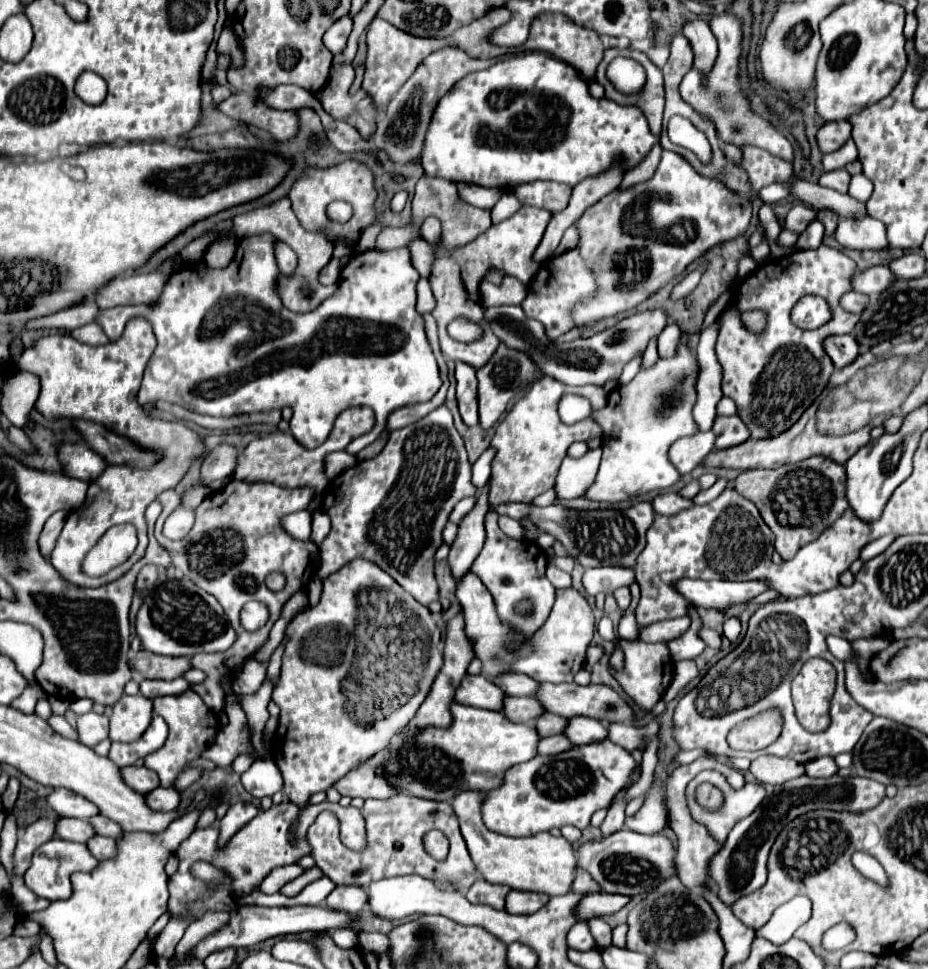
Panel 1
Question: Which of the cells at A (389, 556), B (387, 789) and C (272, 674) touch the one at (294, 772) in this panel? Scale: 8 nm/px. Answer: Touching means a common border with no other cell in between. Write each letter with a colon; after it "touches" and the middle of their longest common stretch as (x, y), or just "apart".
A: touches (385, 572)
B: touches (358, 764)
C: touches (281, 663)

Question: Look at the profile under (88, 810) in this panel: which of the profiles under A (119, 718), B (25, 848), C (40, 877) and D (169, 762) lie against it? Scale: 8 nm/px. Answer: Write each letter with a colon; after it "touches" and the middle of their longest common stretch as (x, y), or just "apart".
A: apart
B: touches (56, 813)
C: apart
D: apart

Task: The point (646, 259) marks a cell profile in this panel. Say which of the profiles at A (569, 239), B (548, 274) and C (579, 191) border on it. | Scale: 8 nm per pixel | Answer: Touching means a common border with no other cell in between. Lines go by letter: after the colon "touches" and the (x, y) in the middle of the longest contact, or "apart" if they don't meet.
A: touches (579, 234)
B: touches (586, 298)
C: touches (593, 205)

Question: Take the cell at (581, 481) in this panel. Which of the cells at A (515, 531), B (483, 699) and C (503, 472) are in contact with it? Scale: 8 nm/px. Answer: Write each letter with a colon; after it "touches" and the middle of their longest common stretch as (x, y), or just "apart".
A: apart
B: apart
C: touches (558, 470)

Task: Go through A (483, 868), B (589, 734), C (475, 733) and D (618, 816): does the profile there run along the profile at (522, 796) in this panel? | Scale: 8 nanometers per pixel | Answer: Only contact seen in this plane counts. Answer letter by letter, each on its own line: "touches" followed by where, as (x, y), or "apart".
A: touches (500, 832)
B: touches (590, 743)
C: touches (508, 770)
D: touches (616, 796)

